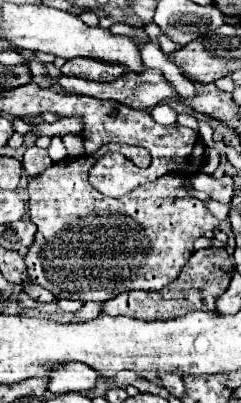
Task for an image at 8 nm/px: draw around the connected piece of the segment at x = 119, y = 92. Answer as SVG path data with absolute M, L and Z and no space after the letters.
M146 70L142 74L134 74L134 72L126 72L124 76L120 76L120 80L114 82L96 82L92 84L90 80L76 80L72 76L58 76L58 84L70 92L70 94L84 94L84 96L92 96L92 98L102 98L102 100L118 100L122 104L128 104L130 108L154 108L158 102L166 100L166 98L174 98L178 96L176 90L170 86L170 82L162 76L160 70Z

